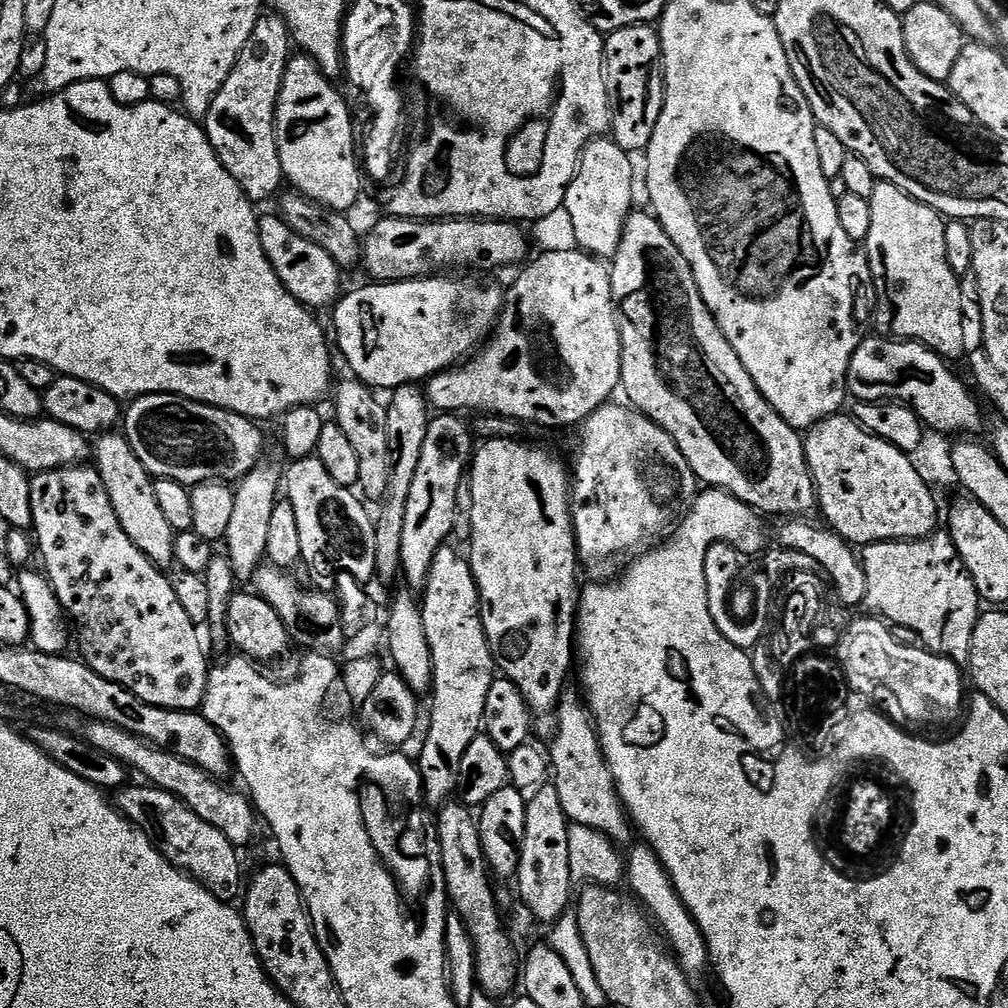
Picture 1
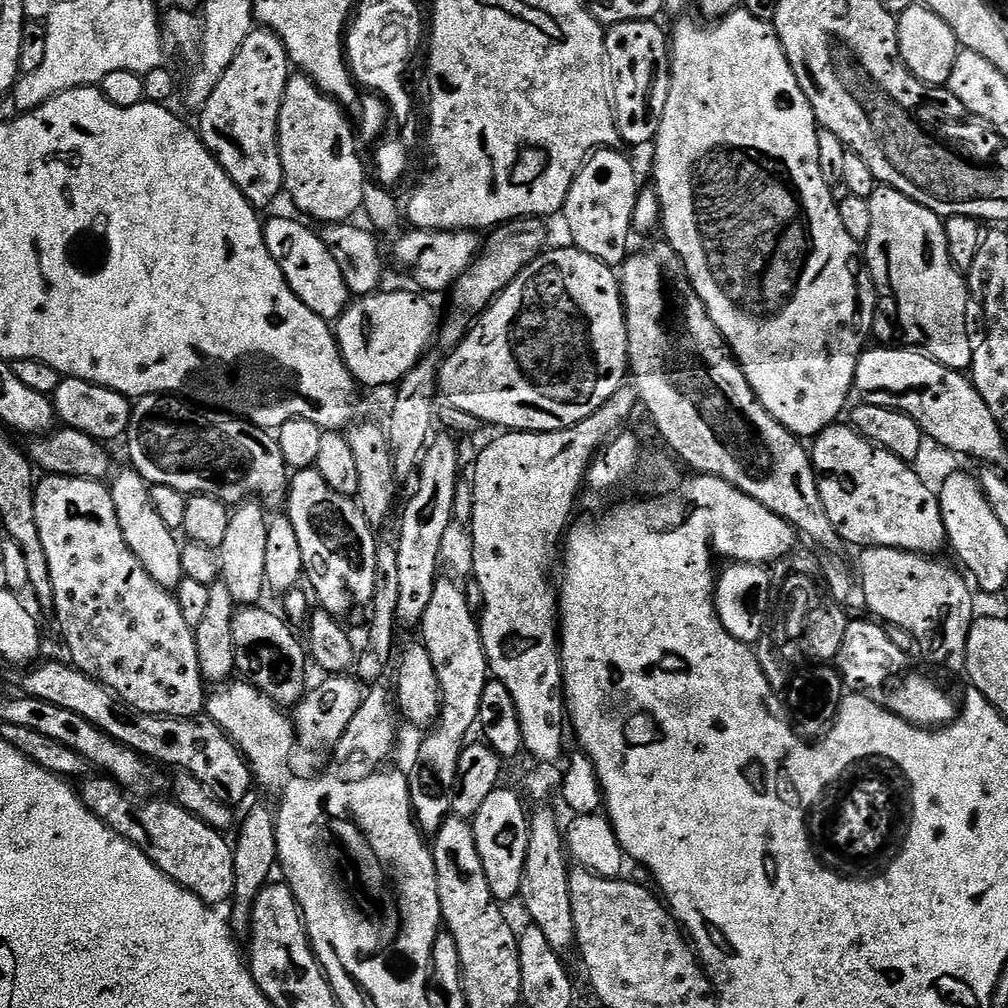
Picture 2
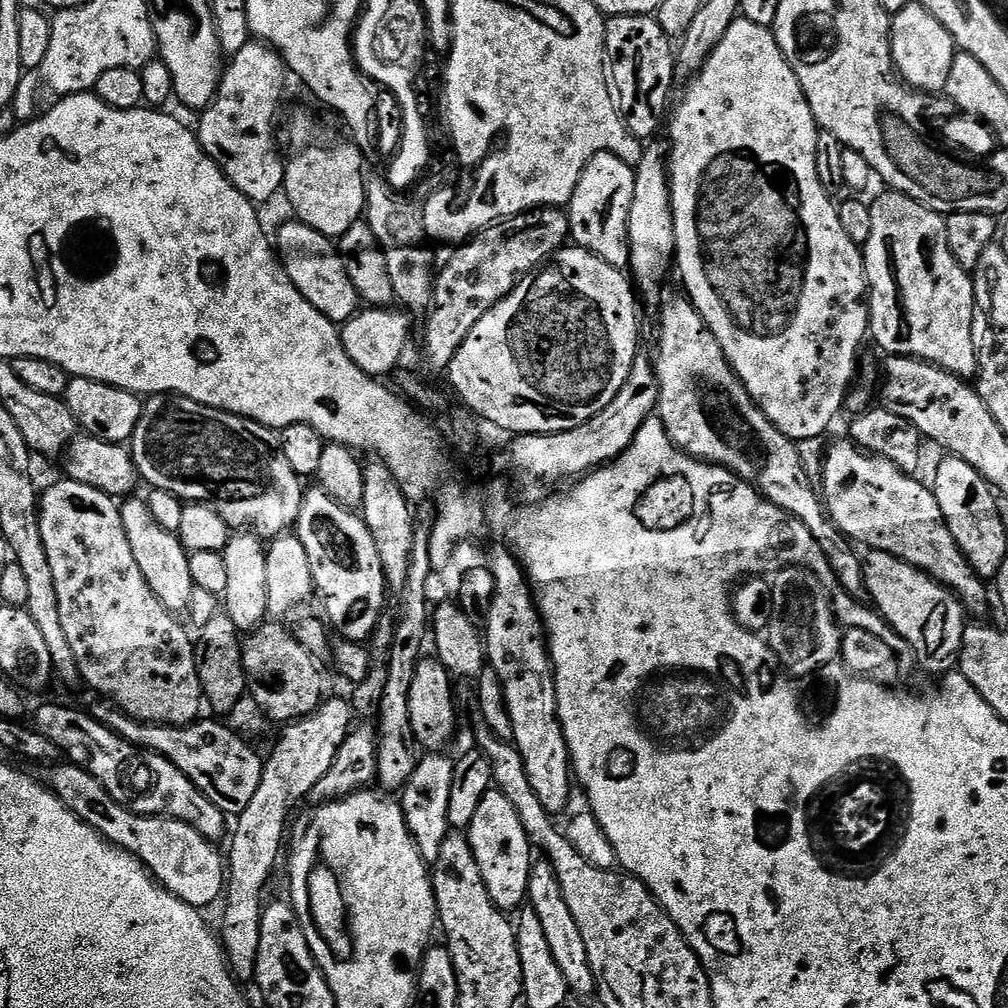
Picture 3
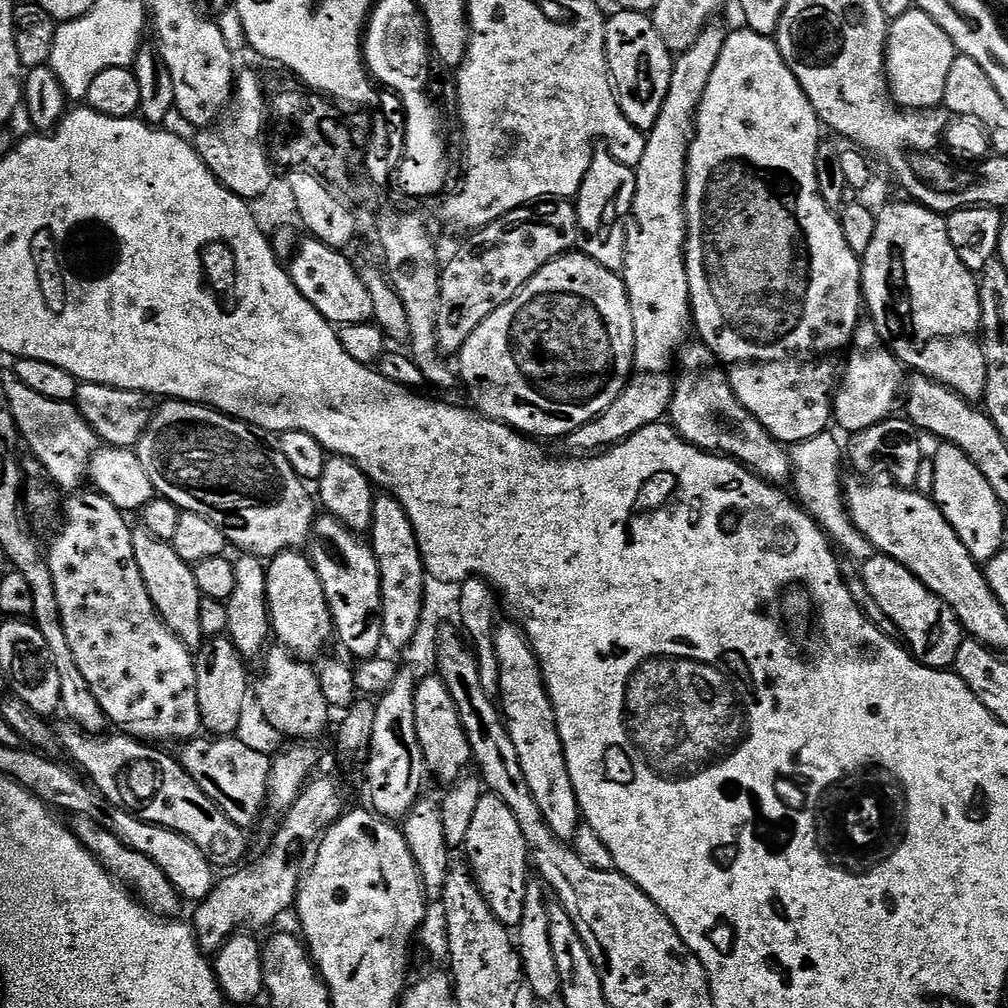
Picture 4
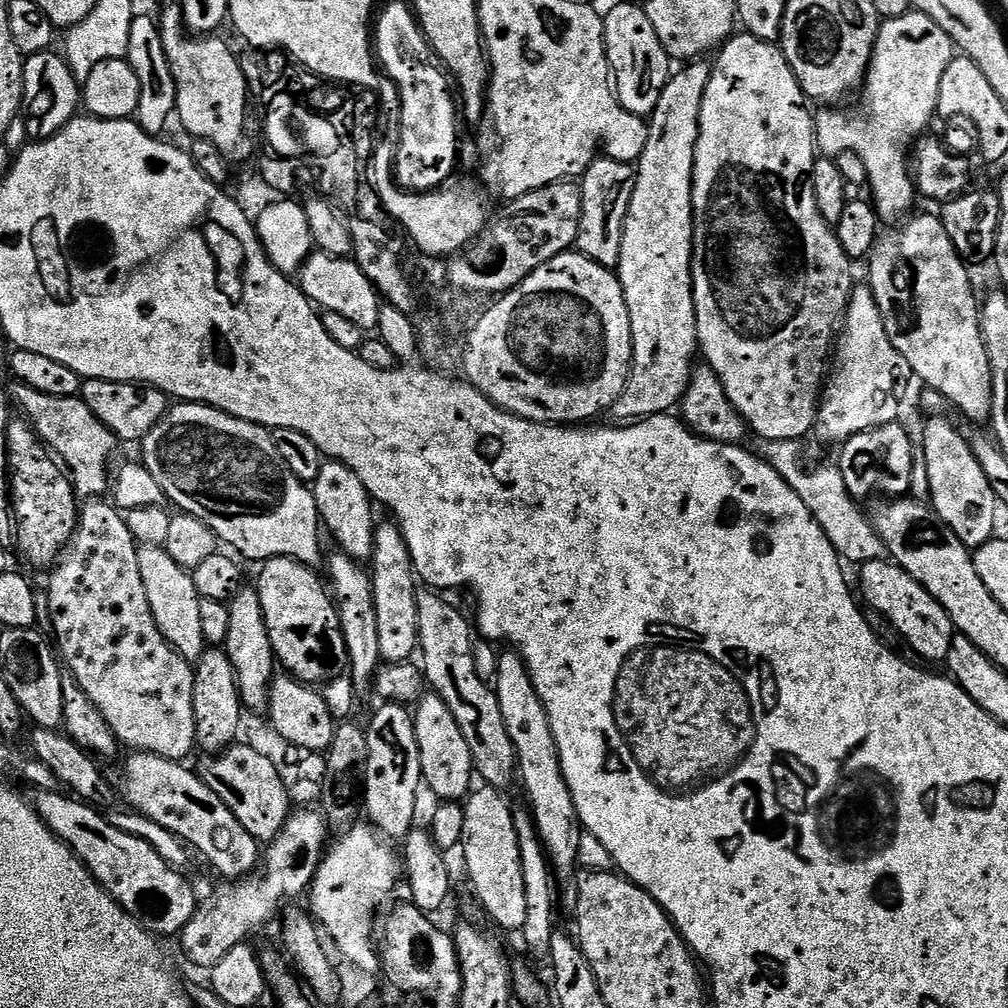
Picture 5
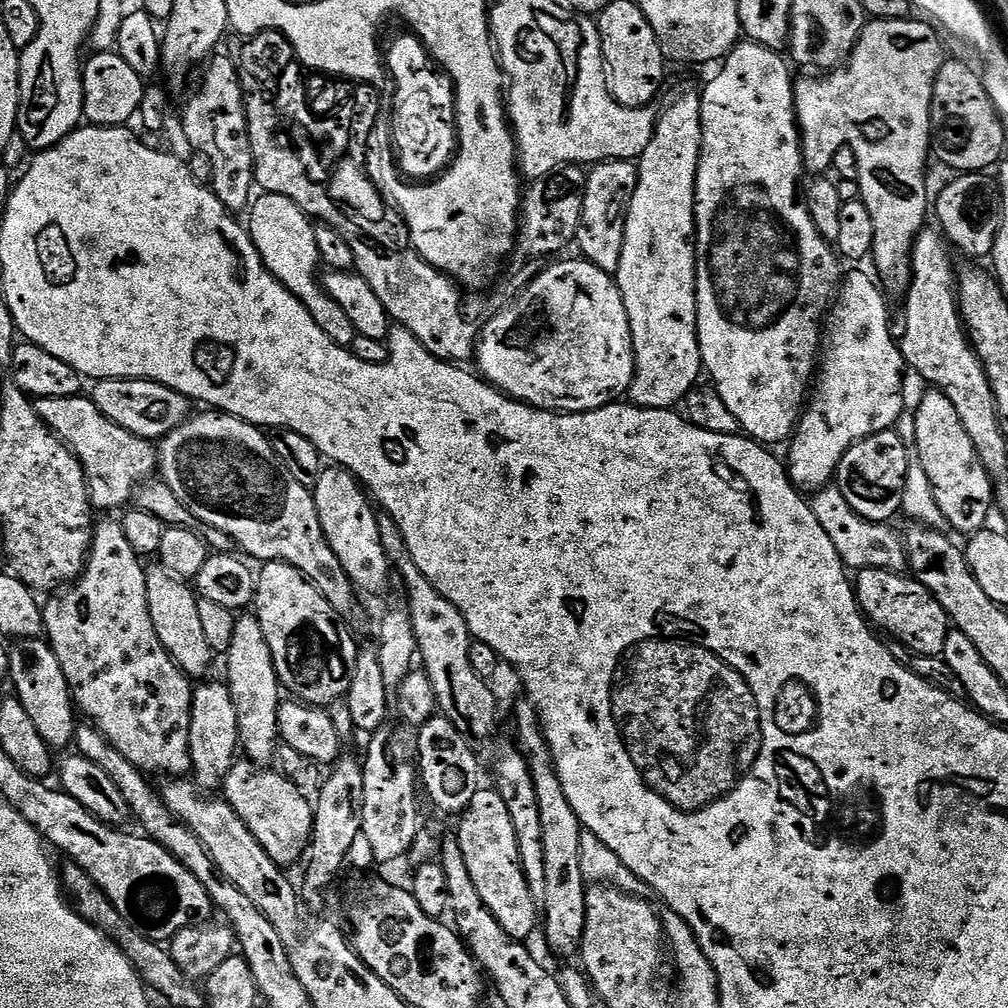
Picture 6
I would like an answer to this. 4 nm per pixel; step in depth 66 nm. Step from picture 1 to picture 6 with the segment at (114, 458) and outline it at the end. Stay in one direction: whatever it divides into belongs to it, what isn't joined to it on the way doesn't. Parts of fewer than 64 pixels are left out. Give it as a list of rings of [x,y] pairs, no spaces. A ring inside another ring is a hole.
[[[162,566],[155,567],[147,569],[146,602],[150,606],[150,622],[154,622],[154,630],[158,630],[158,642],[162,642],[172,661],[189,678],[207,677],[207,672],[212,668],[214,653],[210,642],[206,642],[202,621],[198,619],[197,593],[189,585],[188,589],[181,577],[172,575]]]

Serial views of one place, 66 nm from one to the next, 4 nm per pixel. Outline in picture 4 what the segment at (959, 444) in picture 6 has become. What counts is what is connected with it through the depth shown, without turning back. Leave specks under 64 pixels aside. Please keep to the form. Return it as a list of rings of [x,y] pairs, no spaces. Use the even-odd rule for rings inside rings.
[[[944,442],[931,457],[934,464],[934,484],[931,497],[942,510],[946,522],[954,526],[958,538],[962,538],[962,546],[970,550],[977,562],[987,562],[994,554],[1005,547],[1004,544],[1004,512],[998,494],[994,494],[994,486],[982,478],[982,470],[958,450],[958,446]]]

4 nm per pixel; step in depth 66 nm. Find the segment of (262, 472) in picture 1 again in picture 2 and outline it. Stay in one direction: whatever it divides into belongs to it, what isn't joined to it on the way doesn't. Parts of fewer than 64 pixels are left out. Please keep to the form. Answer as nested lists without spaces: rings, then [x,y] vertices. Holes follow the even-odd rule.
[[[245,502],[228,517],[226,542],[218,549],[220,580],[230,590],[237,605],[259,605],[266,593],[266,538],[268,537],[269,513],[260,502]]]

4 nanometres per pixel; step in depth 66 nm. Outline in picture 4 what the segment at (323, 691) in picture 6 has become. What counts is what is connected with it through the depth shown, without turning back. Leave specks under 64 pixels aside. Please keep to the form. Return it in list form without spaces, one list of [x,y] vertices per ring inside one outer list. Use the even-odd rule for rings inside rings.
[[[289,550],[271,557],[267,561],[266,571],[268,617],[272,619],[275,639],[295,658],[305,662],[317,661],[323,655],[324,643],[333,639],[334,629],[316,567],[303,551]]]

